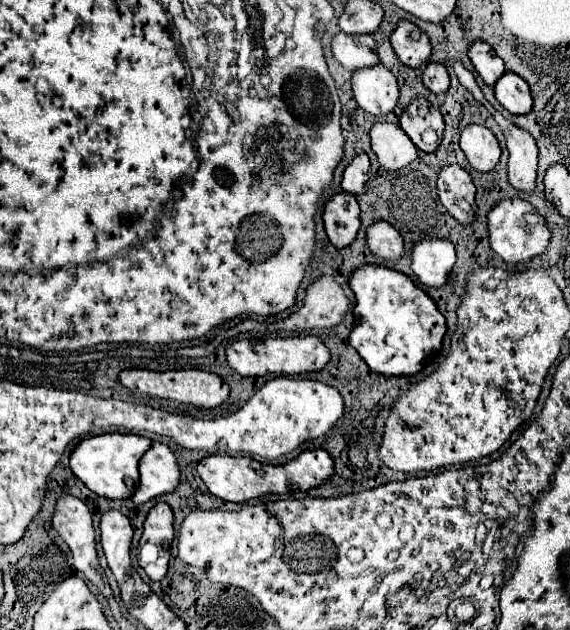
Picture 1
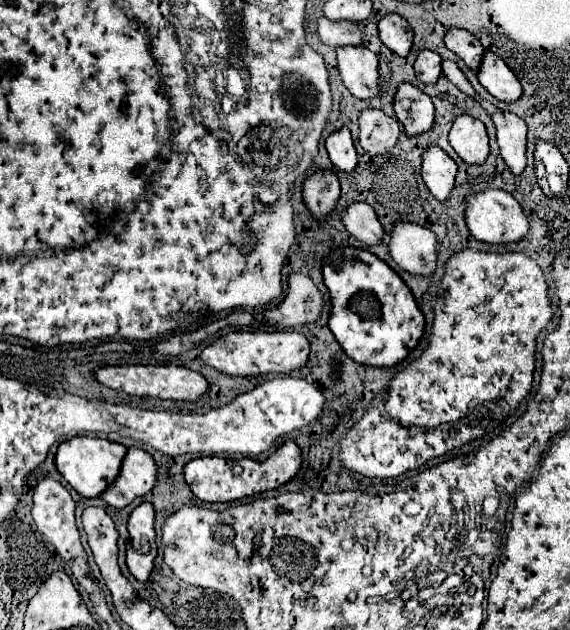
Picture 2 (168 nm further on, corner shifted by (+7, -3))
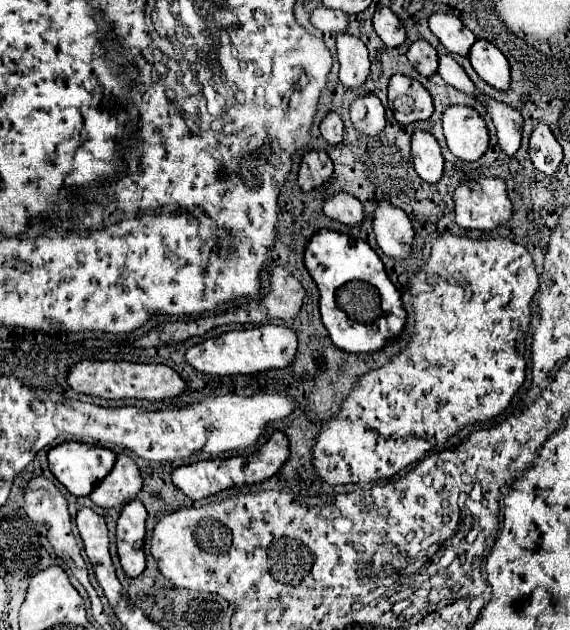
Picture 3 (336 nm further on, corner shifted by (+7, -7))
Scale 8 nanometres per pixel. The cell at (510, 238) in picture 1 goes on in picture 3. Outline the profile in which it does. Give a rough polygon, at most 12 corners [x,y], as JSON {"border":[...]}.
{"border":[[502,178],[454,190],[456,224],[496,230],[512,216]]}

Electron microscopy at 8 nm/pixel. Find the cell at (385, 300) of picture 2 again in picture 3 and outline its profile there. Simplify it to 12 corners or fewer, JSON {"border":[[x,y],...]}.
{"border":[[316,230],[304,266],[346,352],[400,336],[406,312],[378,254]]}

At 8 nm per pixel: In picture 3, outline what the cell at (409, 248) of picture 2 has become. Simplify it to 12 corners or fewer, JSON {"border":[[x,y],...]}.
{"border":[[376,202],[372,228],[390,258],[410,256],[414,228],[404,210]]}

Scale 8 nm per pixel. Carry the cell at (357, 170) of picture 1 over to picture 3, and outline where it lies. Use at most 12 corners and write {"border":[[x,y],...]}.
{"border":[[336,112],[320,122],[320,132],[328,144],[340,144],[344,124]]}

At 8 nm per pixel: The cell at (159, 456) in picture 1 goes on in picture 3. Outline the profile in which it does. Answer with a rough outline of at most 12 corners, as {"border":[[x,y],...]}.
{"border":[[116,454],[110,474],[90,492],[96,506],[126,504],[142,488],[134,460]]}

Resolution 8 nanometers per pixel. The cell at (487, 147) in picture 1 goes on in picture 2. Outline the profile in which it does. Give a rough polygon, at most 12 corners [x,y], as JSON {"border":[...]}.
{"border":[[460,116],[450,144],[466,164],[484,164],[488,134],[480,120]]}

